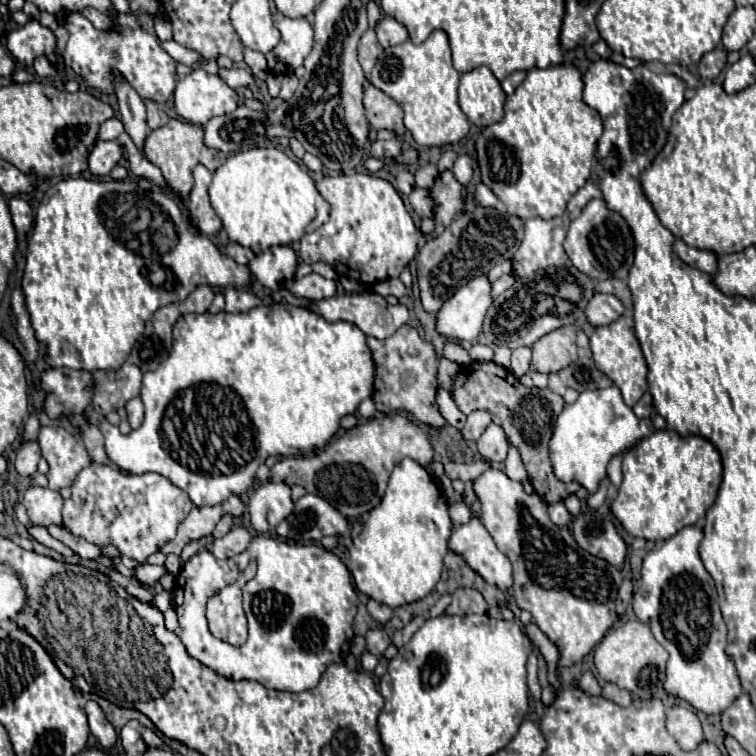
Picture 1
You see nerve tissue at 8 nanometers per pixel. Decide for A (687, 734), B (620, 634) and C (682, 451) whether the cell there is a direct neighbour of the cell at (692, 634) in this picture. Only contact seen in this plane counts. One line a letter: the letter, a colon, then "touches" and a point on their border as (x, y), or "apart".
A: touches (687, 705)
B: touches (665, 663)
C: touches (677, 531)

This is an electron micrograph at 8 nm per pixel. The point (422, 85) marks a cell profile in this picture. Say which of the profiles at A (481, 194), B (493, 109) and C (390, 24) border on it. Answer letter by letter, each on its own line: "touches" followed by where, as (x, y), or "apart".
A: apart
B: touches (458, 102)
C: touches (396, 45)

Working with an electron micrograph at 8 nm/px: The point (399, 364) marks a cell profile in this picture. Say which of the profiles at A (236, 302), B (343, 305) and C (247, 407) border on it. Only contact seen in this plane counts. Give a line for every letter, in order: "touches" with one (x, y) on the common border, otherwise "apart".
A: apart
B: touches (389, 335)
C: touches (374, 364)

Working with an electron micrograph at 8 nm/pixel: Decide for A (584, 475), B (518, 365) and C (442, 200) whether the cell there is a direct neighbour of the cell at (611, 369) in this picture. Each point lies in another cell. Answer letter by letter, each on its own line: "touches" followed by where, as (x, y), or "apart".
A: touches (621, 395)
B: apart
C: apart

